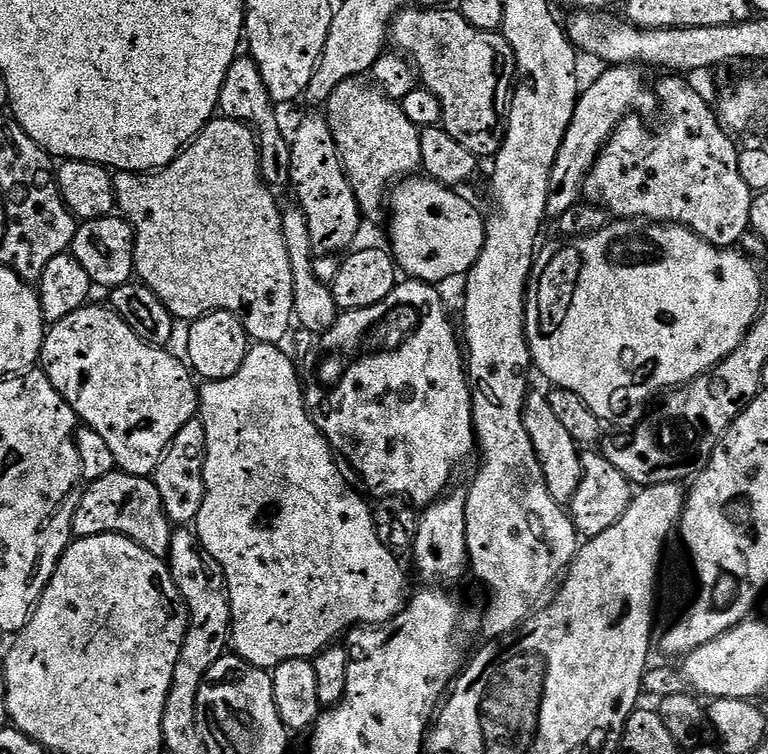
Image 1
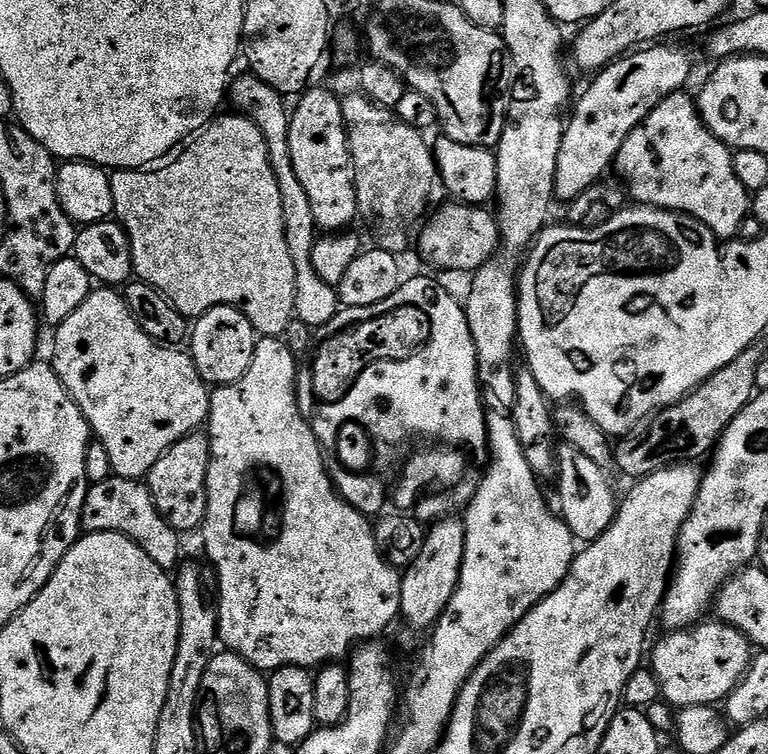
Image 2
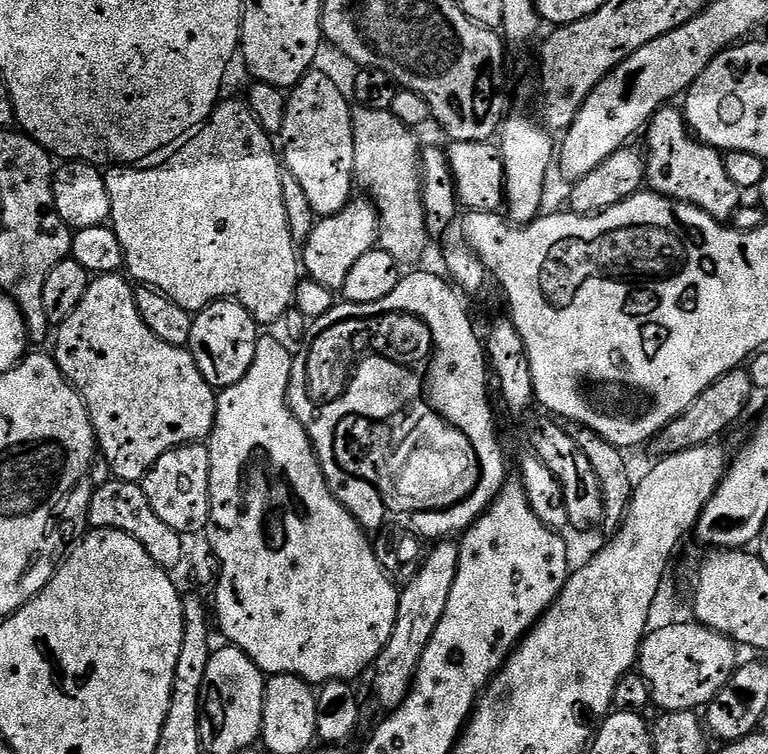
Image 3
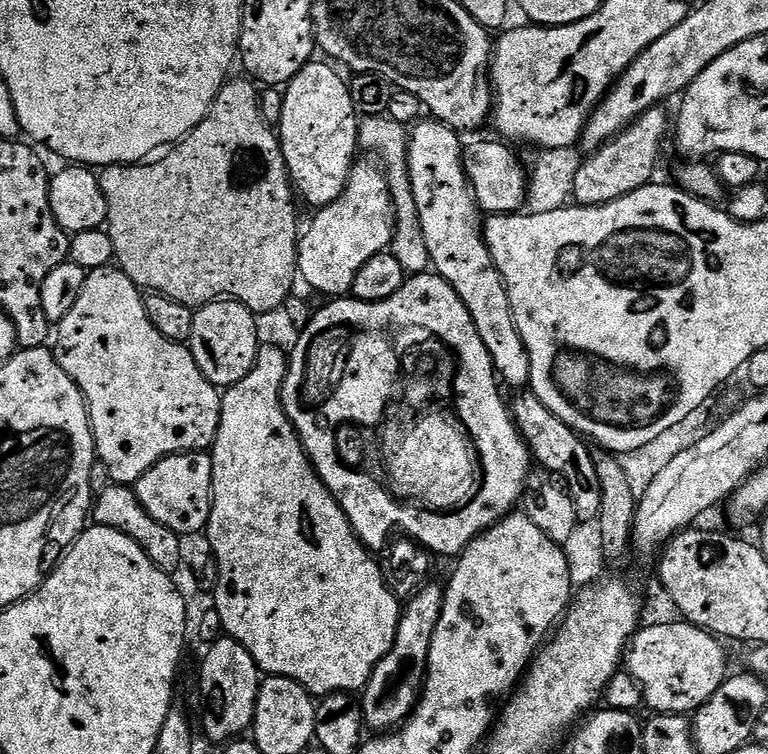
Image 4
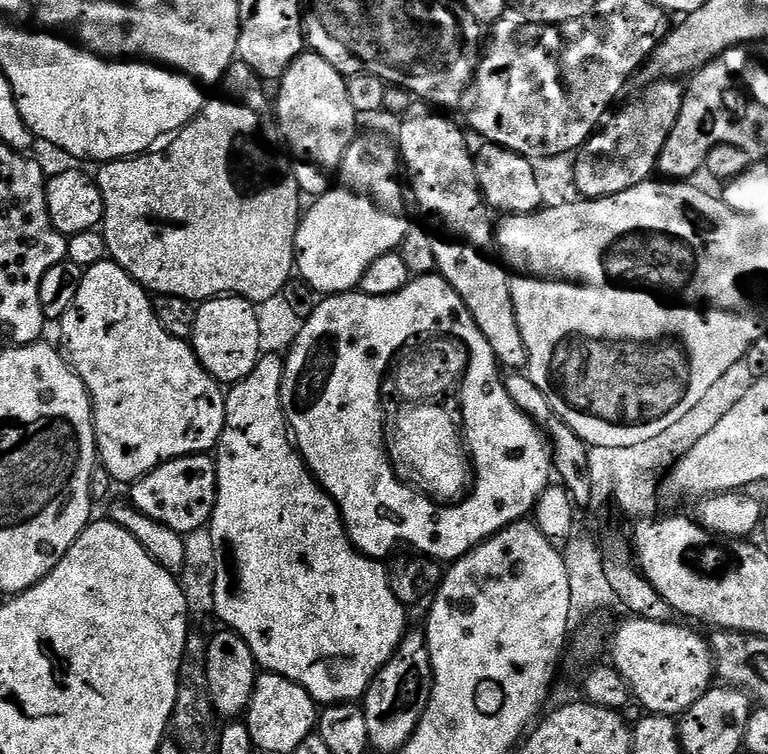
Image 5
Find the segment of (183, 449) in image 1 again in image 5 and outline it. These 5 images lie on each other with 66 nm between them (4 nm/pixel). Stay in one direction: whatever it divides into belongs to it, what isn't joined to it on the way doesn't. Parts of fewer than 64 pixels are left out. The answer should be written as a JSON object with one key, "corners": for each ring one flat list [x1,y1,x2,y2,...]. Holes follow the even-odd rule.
{"corners":[[208,454,167,460,135,481,130,491,130,503,146,518,154,518,154,522,162,522,162,526,181,534,196,531,211,521,216,505,216,461]]}

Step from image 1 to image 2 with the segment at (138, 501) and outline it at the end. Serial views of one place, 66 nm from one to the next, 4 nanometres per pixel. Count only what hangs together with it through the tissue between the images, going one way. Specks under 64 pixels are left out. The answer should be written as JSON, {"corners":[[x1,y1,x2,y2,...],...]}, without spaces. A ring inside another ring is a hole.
{"corners":[[118,475,91,485,86,494,86,502,80,511,80,526,85,533,121,532,131,538,158,566,172,570,181,563,180,533,162,518,154,498,144,480,127,480]]}

